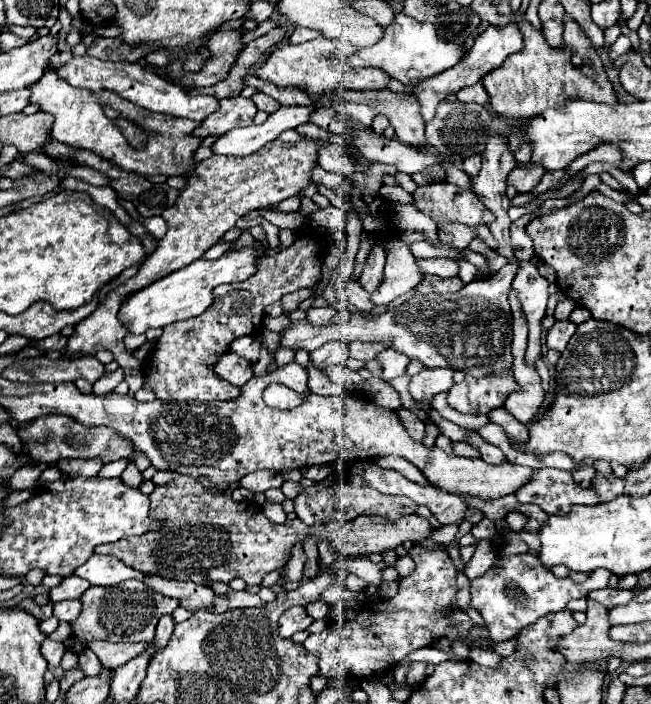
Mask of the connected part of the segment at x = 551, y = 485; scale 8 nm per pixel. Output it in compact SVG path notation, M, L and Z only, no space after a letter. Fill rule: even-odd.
M543 468L537 470L533 480L517 492L521 504L537 504L551 516L565 516L575 504L601 504L593 488L575 484L571 472Z

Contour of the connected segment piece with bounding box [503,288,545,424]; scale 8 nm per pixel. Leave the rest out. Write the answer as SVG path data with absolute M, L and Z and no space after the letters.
M515 290L509 293L511 300L511 312L513 312L513 376L515 382L519 384L517 392L511 392L509 398L505 400L505 408L523 424L529 424L541 402L543 402L543 388L541 388L541 378L533 366L525 362L525 350L527 350L527 320L523 312L519 310L519 300Z

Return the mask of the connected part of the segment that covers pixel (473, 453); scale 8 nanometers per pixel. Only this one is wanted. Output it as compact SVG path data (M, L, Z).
M455 441L452 442L452 446L454 453L458 456L463 456L467 458L481 458L479 450L468 443Z

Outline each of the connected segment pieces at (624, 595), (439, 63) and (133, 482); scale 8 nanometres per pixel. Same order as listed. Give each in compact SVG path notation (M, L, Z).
M611 587L593 590L588 594L588 598L599 602L608 609L616 605L629 603L633 596L633 590L616 590Z
M395 12L393 22L385 28L383 40L371 48L361 48L357 54L349 58L349 64L353 66L375 66L385 70L391 78L399 80L405 86L417 86L427 78L433 78L447 68L453 68L459 64L467 54L465 44L451 44L437 38L437 32L431 22L419 22L403 12Z
M131 464L131 468L125 468L119 478L125 480L127 486L139 486L139 484L141 484L141 472L137 470L135 464Z

